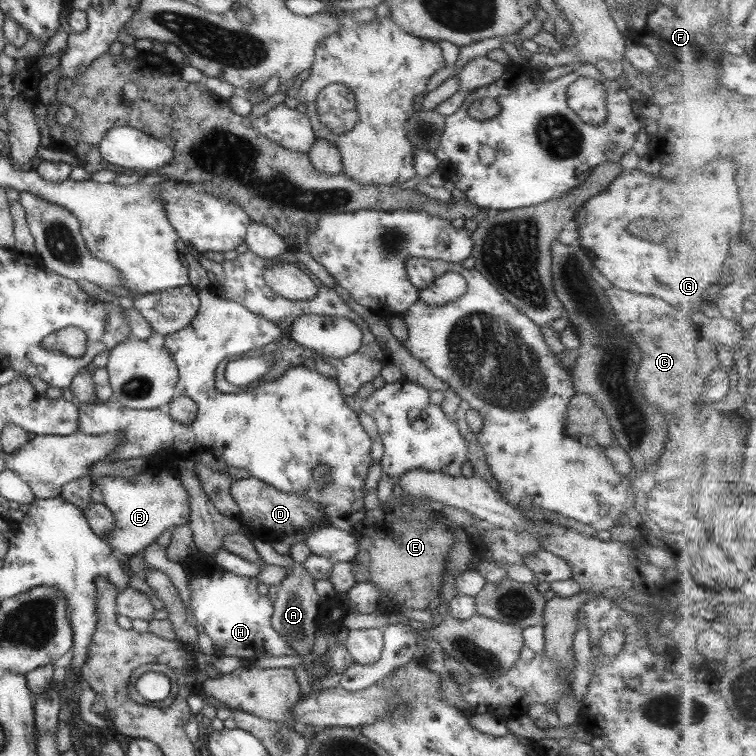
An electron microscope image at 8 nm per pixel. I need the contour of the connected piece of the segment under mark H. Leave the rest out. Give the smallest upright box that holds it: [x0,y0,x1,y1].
[181,558,292,658]

